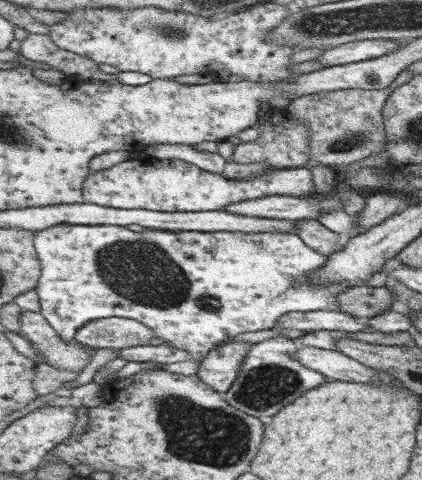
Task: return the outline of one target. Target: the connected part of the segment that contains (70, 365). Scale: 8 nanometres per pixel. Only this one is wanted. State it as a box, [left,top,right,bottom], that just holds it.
[20,312,97,372]

